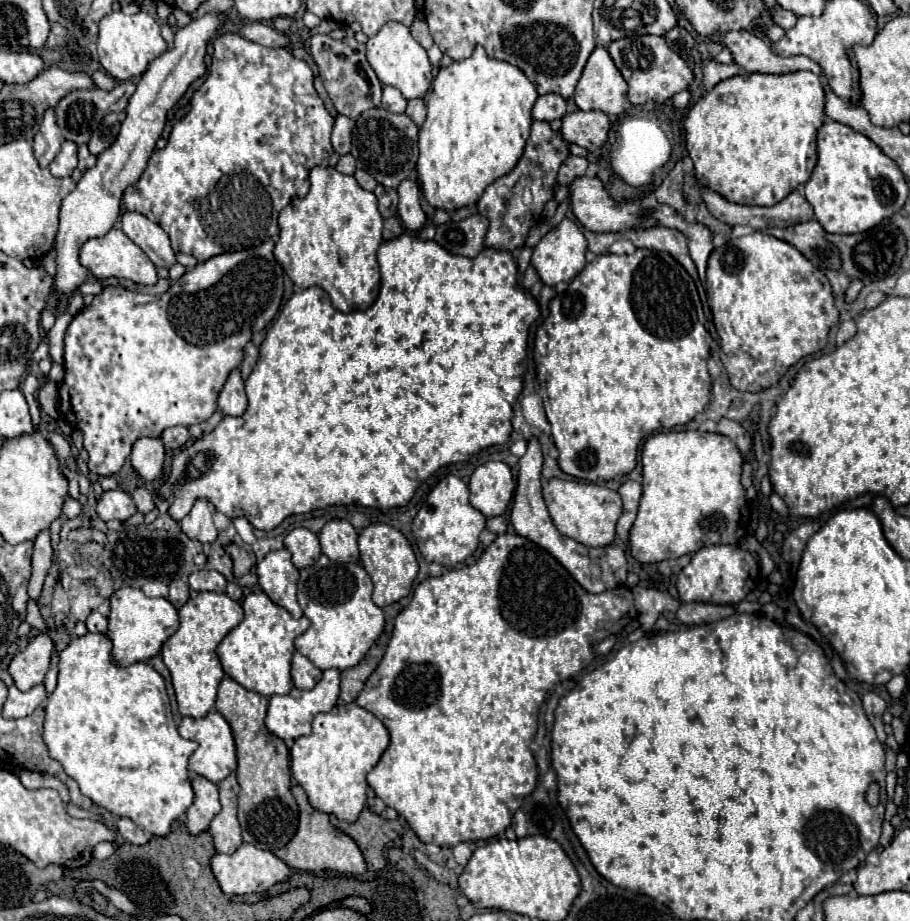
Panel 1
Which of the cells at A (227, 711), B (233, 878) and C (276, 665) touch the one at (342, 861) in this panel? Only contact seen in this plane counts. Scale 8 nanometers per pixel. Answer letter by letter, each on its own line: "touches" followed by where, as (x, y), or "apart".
A: touches (298, 817)
B: touches (283, 861)
C: apart

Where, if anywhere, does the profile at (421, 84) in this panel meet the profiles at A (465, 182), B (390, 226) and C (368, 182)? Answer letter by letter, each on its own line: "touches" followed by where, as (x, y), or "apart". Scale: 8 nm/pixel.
A: touches (432, 80)
B: apart
C: apart

